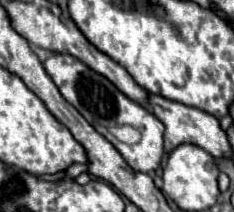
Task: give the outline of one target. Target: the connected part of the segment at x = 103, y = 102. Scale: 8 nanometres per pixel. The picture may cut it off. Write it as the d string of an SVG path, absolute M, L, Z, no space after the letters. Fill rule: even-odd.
M53 54L43 62L47 74L53 78L55 86L63 98L77 108L77 112L91 124L99 134L103 134L125 158L125 162L137 172L155 172L163 158L163 124L147 108L129 100L123 92L113 88L113 84L91 72L81 60L65 54Z

